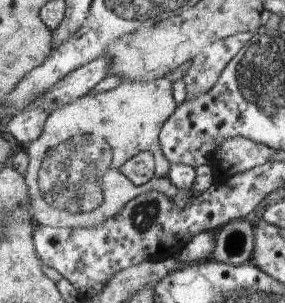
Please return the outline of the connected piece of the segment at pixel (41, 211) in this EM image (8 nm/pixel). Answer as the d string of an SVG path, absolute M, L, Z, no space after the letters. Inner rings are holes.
M164 78L151 82L122 81L107 92L101 94L89 92L75 102L49 114L40 139L25 148L29 156L29 165L24 174L29 187L31 209L34 211L34 222L37 225L44 224L55 228L67 226L95 228L122 213L135 197L152 190L164 192L183 207L188 203L193 192L181 190L171 182L169 177L171 161L165 156L161 144L161 131L164 124L179 106L173 85L170 79ZM145 151L154 153L157 168L154 177L148 183L136 185L122 173L120 167Z

